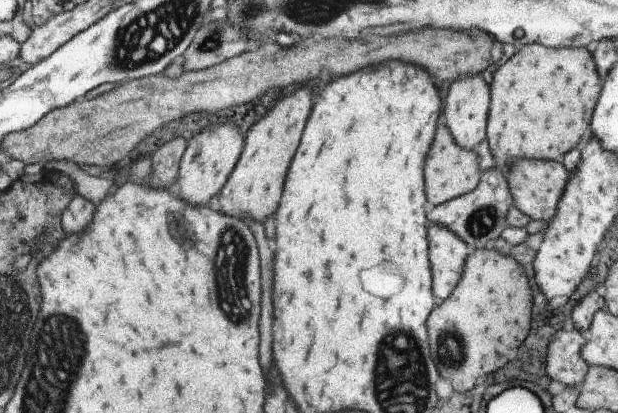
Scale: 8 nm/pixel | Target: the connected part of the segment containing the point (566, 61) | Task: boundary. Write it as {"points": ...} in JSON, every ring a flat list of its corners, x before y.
{"points":[[525,45,501,67,497,67,489,84,490,102,486,117,486,140,495,158,495,167,506,172,506,165,515,158,557,160,577,145,589,129,602,78,597,73,592,53,587,49,545,49,541,45]]}

